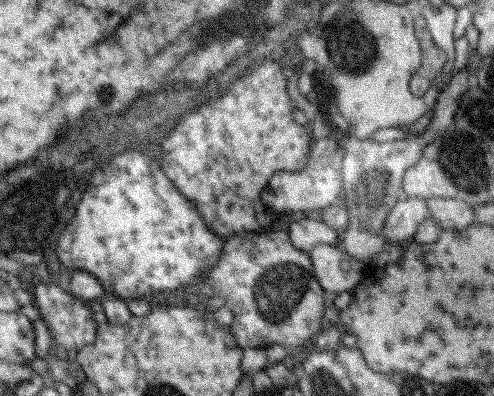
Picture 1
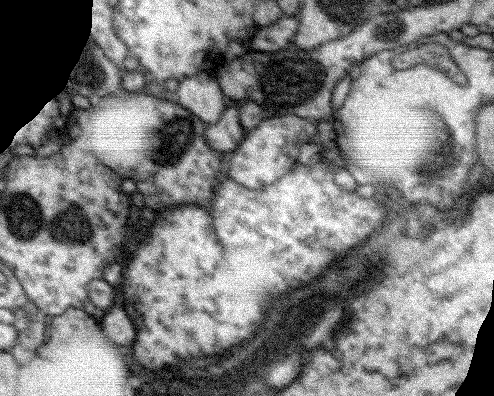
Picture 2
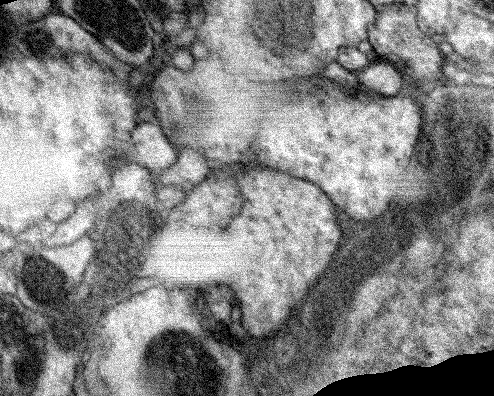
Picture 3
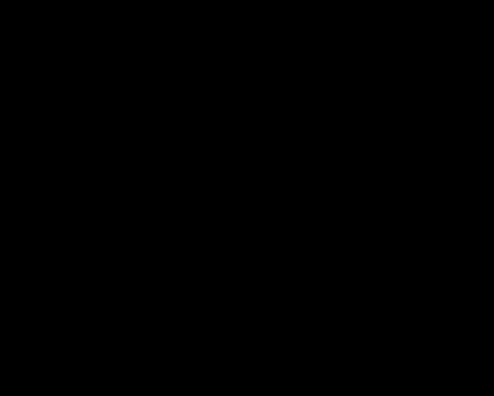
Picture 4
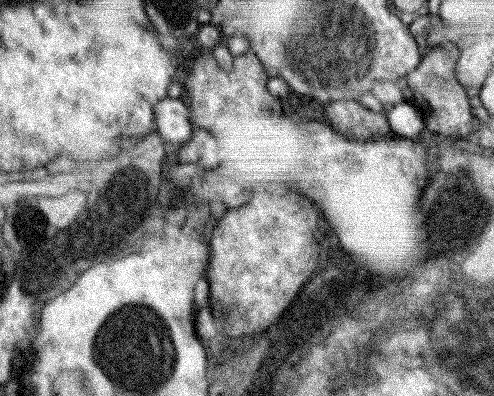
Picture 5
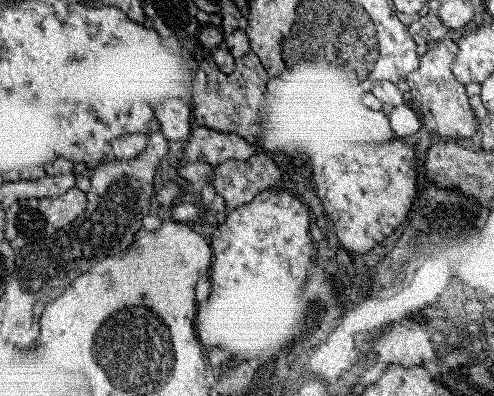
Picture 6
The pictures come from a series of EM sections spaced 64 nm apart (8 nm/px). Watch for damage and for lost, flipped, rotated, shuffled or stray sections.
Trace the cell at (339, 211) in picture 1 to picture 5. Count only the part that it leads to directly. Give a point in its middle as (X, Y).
(187, 176)

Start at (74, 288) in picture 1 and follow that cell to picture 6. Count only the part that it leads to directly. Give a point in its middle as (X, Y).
(405, 122)

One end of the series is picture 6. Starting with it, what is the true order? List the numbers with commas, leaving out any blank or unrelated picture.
6, 5, 3, 2, 1

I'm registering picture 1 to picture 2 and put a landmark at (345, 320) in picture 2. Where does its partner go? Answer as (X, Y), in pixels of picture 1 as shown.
(157, 69)

